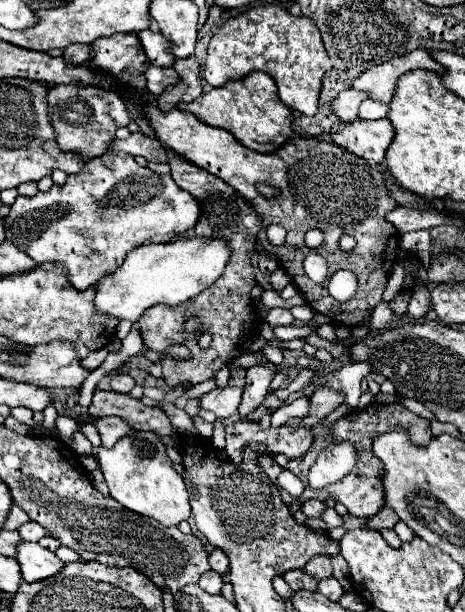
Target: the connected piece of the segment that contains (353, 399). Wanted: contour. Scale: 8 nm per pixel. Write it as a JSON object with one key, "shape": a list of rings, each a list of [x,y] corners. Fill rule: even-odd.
{"shape":[[[346,363],[344,367],[340,367],[338,371],[330,371],[324,379],[322,385],[330,385],[338,391],[344,393],[346,397],[346,405],[350,409],[354,409],[358,405],[358,399],[362,395],[360,391],[360,381],[362,377],[366,377],[372,371],[370,363]]]}

